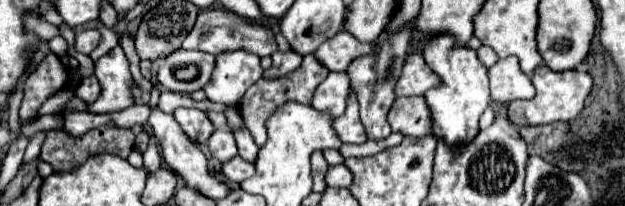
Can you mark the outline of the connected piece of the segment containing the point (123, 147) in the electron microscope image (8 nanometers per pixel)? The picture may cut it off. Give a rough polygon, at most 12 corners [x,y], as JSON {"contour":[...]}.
{"contour":[[100,126],[82,136],[50,130],[40,160],[56,172],[92,154],[128,158],[132,130]]}

